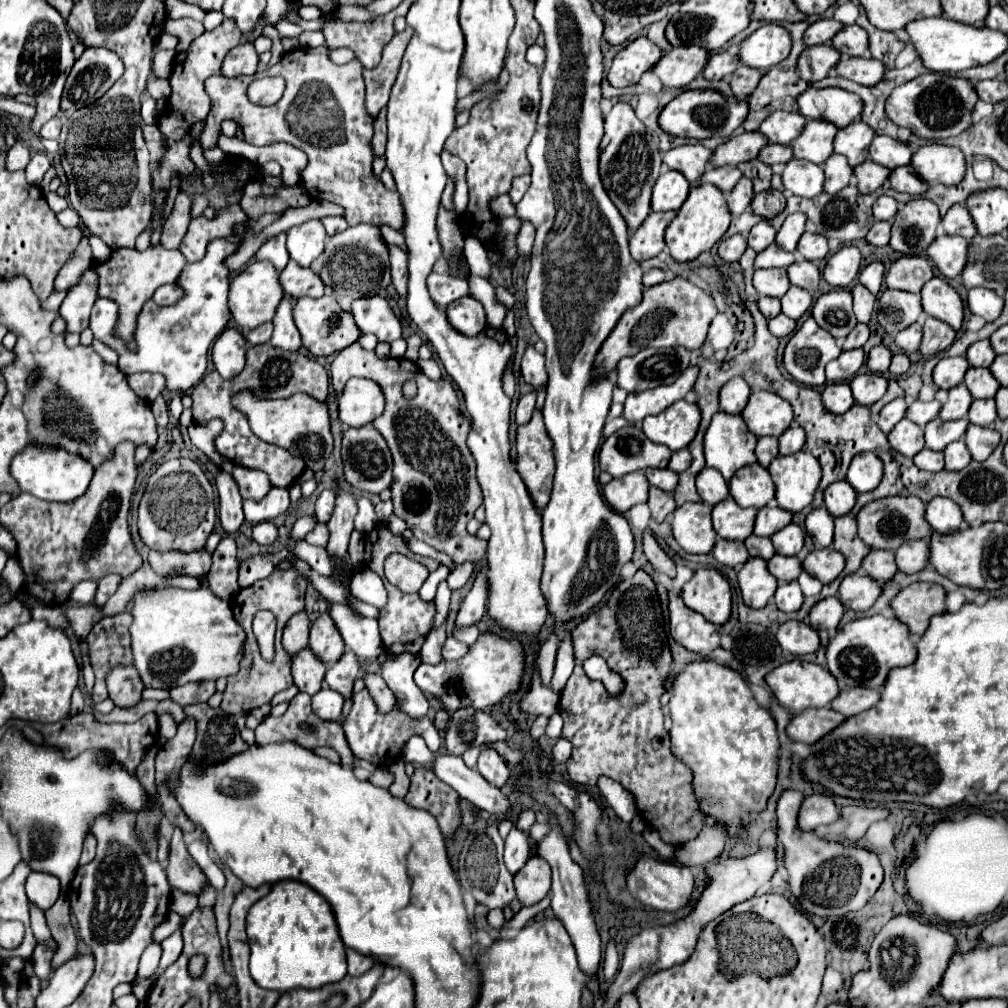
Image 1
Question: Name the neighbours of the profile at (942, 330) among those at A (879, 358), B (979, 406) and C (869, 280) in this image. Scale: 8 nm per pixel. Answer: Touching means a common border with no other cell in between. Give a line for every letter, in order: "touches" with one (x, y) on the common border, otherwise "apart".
A: apart
B: apart
C: apart

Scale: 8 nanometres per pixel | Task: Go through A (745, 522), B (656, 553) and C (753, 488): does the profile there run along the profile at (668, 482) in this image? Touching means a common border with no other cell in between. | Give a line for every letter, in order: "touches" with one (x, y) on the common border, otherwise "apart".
A: apart
B: apart
C: apart

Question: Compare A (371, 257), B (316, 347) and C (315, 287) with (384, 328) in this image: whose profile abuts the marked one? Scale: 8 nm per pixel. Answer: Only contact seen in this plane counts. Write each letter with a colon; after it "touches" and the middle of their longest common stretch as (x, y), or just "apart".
A: touches (367, 297)
B: touches (353, 320)
C: apart

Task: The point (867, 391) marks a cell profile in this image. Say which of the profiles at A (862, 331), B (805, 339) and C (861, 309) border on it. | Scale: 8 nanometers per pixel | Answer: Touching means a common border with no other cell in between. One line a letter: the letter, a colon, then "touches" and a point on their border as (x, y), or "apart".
A: apart
B: apart
C: apart

